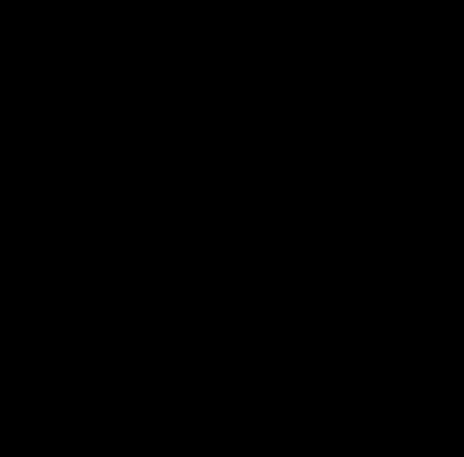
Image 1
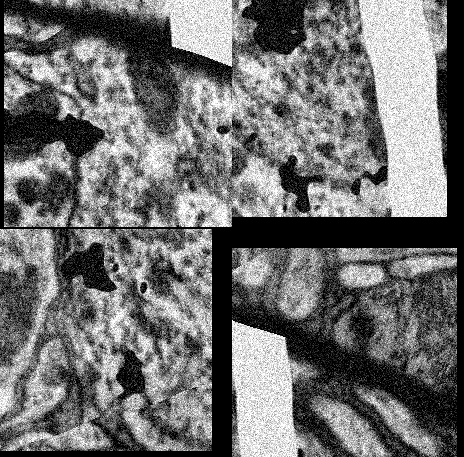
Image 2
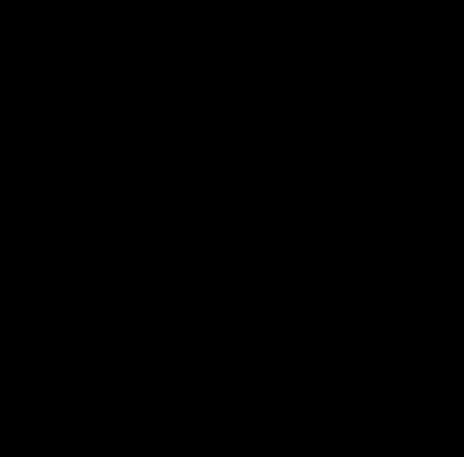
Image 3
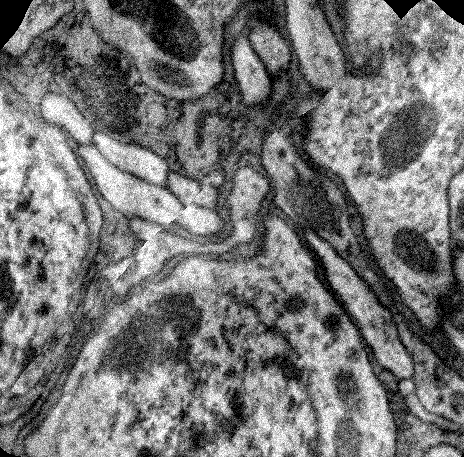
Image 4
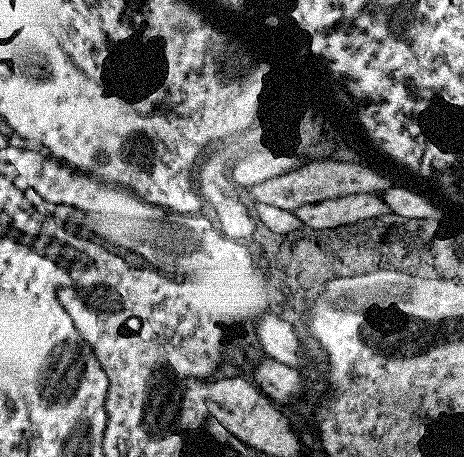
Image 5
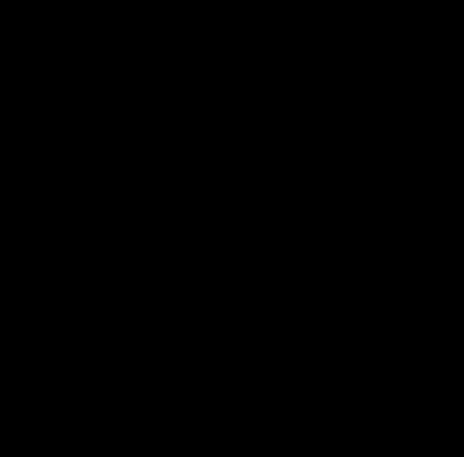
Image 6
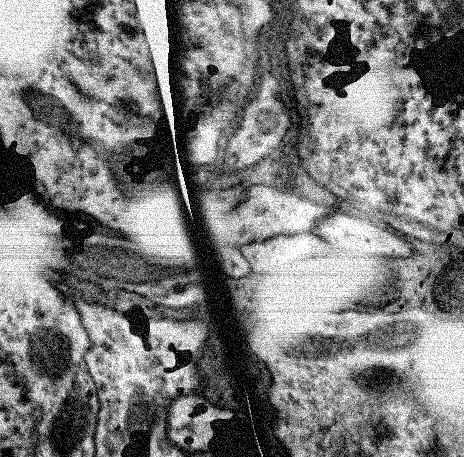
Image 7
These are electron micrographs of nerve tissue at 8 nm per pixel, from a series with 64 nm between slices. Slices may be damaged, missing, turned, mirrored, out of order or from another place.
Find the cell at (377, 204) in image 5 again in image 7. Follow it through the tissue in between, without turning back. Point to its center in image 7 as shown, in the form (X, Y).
(279, 253)

